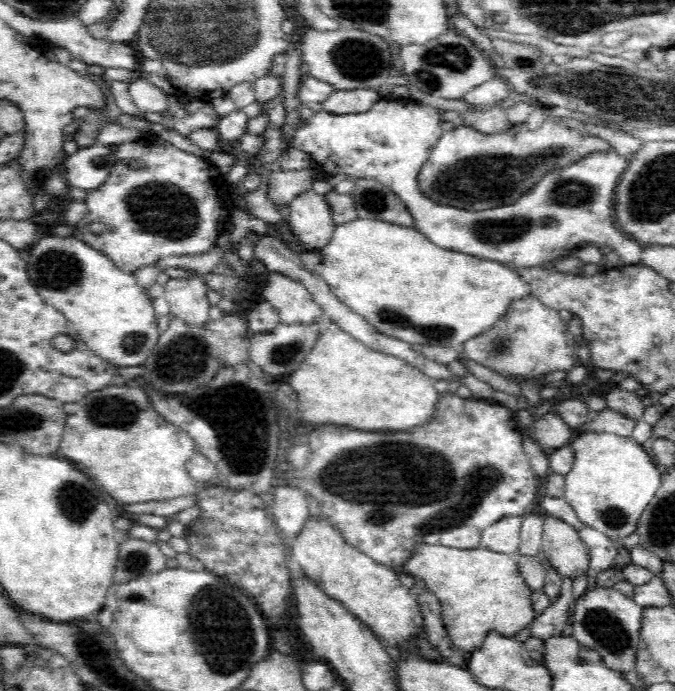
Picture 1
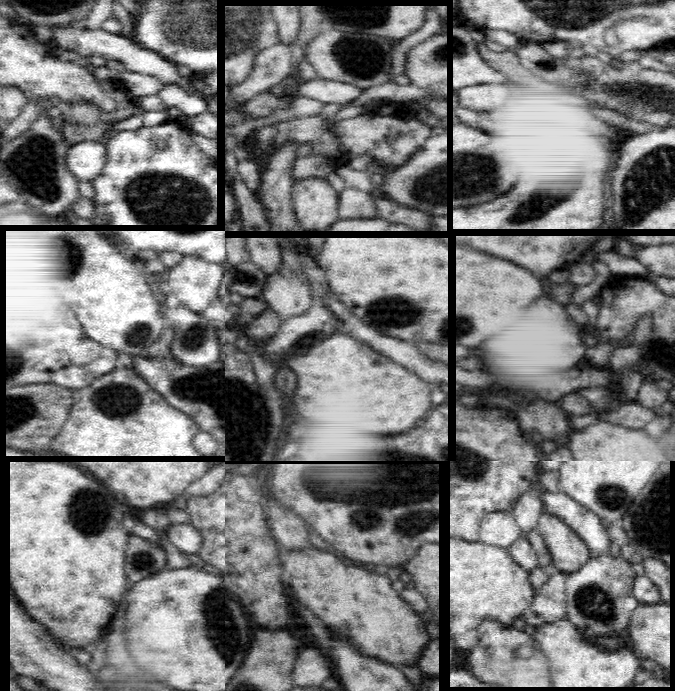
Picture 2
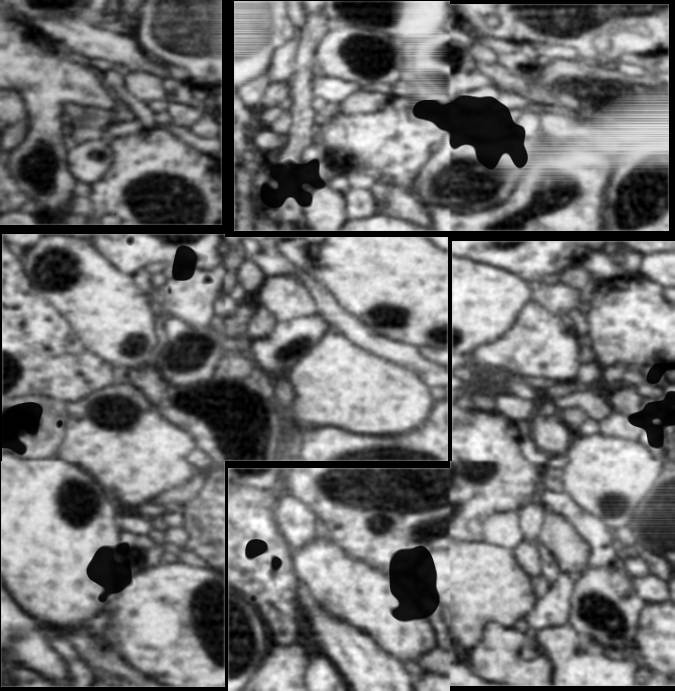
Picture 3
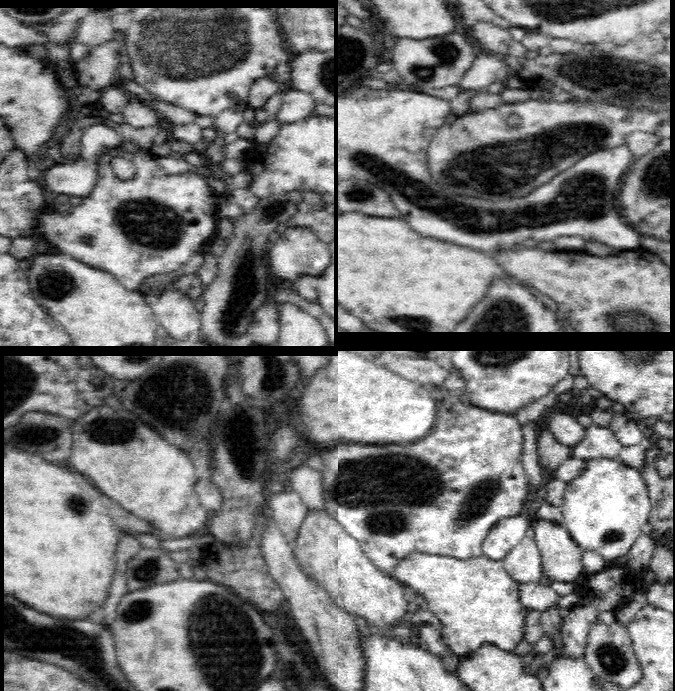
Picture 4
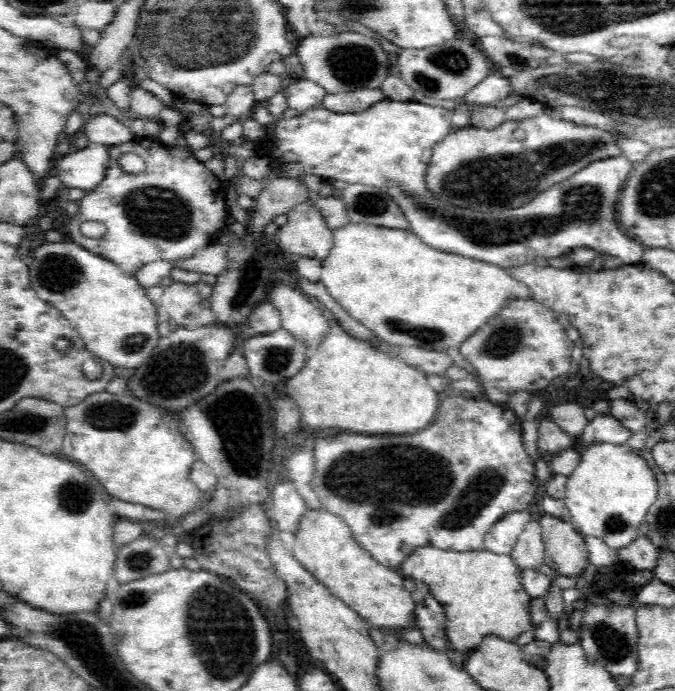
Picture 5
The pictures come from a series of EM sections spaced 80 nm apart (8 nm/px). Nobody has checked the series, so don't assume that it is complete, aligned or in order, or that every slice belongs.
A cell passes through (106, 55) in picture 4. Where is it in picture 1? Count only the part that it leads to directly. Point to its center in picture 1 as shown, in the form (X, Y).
(132, 15)

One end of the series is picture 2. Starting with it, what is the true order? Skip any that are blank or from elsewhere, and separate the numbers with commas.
2, 3, 1, 5, 4

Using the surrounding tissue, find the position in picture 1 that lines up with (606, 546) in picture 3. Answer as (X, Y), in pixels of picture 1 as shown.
(607, 551)

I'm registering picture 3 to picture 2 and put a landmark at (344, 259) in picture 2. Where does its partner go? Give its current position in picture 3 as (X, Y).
(343, 258)

